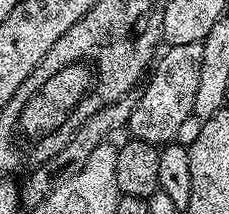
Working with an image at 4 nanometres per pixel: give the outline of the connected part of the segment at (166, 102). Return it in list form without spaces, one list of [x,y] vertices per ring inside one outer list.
[[[201,43],[166,46],[164,51],[152,64],[151,74],[144,84],[145,92],[137,95],[137,104],[131,113],[127,128],[132,138],[154,145],[174,142],[179,133],[179,125],[194,114],[195,92],[199,86],[199,72],[203,69],[203,45]]]

